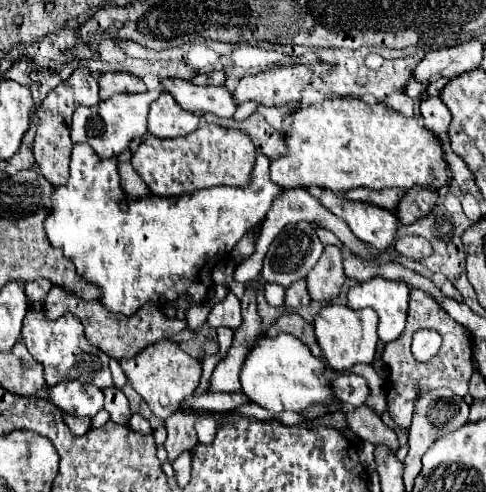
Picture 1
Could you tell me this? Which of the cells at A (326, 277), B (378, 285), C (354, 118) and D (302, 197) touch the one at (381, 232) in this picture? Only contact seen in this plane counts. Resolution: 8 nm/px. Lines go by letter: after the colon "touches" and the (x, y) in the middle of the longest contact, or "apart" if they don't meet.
A: apart
B: apart
C: touches (331, 190)
D: touches (342, 220)

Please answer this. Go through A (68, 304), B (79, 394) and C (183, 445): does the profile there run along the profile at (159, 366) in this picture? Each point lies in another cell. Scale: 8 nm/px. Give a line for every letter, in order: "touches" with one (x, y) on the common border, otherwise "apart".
A: touches (143, 349)
B: apart
C: touches (172, 415)

